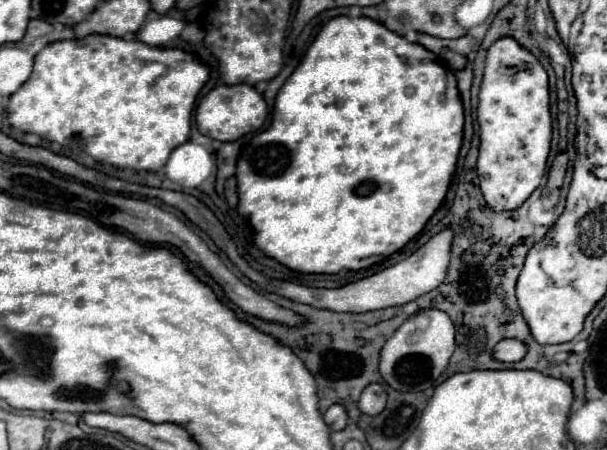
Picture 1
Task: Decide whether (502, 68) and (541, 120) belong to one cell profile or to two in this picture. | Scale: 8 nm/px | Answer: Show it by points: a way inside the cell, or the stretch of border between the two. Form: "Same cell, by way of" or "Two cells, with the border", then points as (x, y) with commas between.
Same cell, by way of (517, 101), (544, 115)

